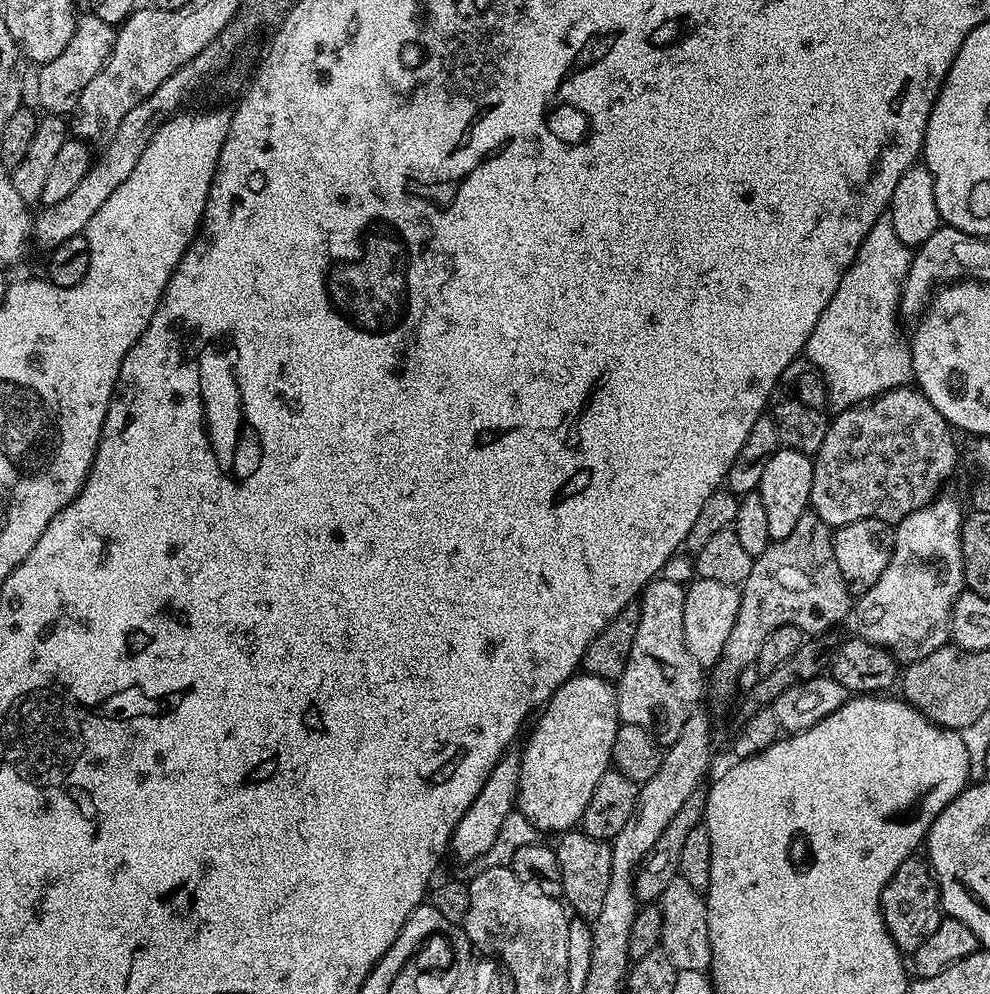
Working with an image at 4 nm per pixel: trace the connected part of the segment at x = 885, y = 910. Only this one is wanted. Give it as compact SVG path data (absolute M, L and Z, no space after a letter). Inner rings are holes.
M913 854L894 870L894 878L886 882L882 890L880 899L880 909L884 915L884 921L888 927L888 933L892 936L892 941L896 943L901 953L911 954L938 930L942 919L942 909L940 907L940 887L936 885L936 877L932 875L931 868L928 867L927 859Z

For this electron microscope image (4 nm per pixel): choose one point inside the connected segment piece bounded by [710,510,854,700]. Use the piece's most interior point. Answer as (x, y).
(796, 582)

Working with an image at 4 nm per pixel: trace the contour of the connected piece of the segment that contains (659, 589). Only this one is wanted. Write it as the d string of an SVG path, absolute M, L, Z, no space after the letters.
M657 578L651 580L638 597L640 621L638 634L634 634L634 646L626 662L626 670L620 675L616 688L616 705L621 721L634 726L642 726L650 735L656 737L661 745L675 742L682 734L682 726L701 707L700 695L706 692L706 680L702 675L700 663L692 657L686 646L686 634L682 634L682 610L684 609L685 585L672 580Z

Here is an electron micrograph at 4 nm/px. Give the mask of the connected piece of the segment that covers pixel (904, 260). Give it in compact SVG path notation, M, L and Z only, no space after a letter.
M881 218L874 222L870 234L862 242L854 262L844 272L834 298L826 302L822 318L814 326L806 342L803 355L824 375L828 383L828 402L833 409L852 408L889 392L891 388L905 387L912 380L912 350L907 339L896 336L896 320L900 306L900 288L912 261L913 249L894 234L891 219Z

